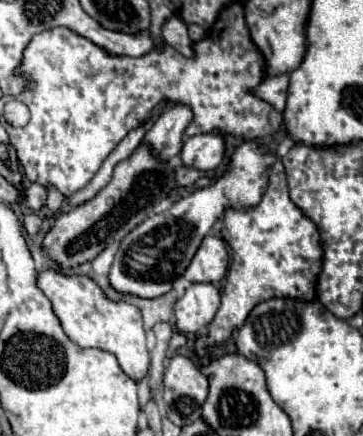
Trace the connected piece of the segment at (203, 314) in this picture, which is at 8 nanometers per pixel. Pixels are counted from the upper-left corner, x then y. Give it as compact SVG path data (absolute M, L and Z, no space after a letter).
M191 284L173 304L175 328L183 334L197 334L219 310L219 290L213 284Z

